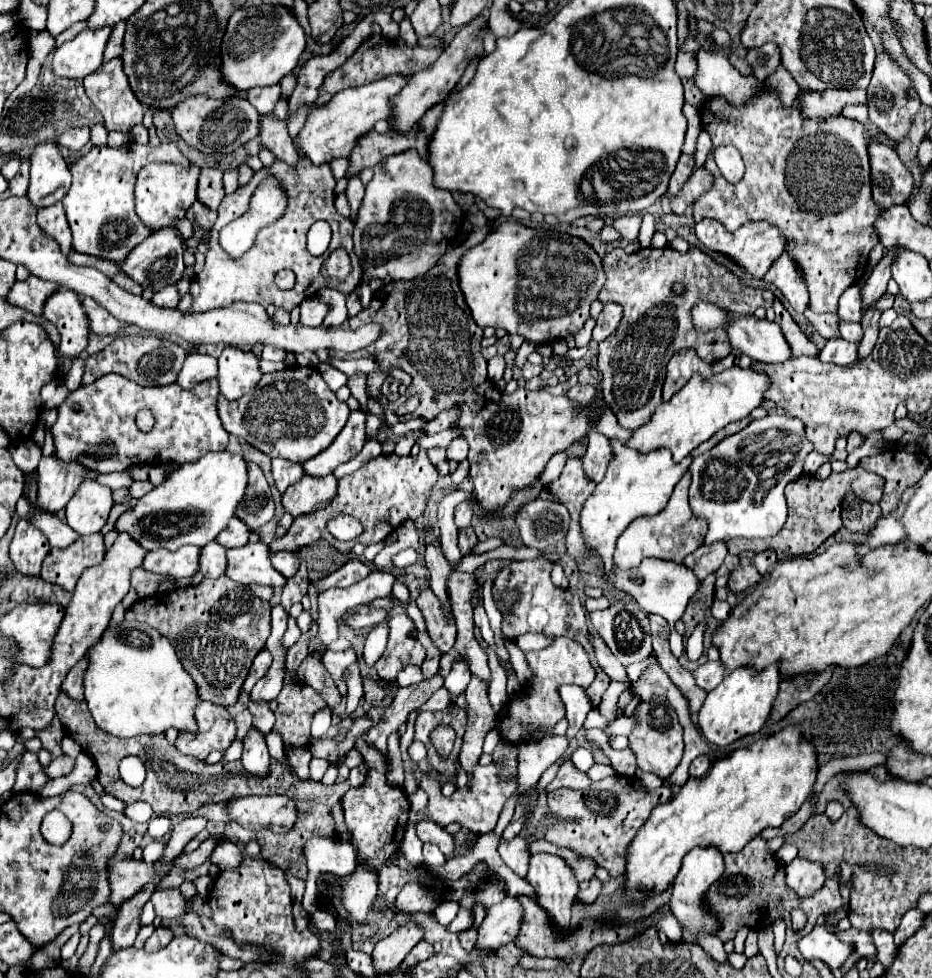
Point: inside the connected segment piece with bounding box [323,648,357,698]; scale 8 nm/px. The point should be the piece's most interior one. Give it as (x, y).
(335, 662)

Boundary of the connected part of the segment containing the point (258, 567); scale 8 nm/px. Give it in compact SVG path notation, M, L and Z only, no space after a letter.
M249 542L241 548L227 550L225 576L237 584L261 584L261 586L285 586L287 580L273 570L269 562L269 550L263 542Z

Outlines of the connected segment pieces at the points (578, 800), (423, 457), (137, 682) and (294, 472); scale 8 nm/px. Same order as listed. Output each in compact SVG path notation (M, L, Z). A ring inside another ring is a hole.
M609 776L599 782L593 782L587 792L581 790L557 790L549 792L549 808L559 816L559 820L545 818L543 838L551 844L565 846L575 850L581 856L589 856L597 866L605 868L611 878L617 878L625 872L625 848L647 822L655 804L667 802L671 798L671 788L663 784L657 790L643 788L637 778L627 776Z
M421 450L417 456L381 454L369 460L365 466L361 466L355 474L341 478L337 482L337 496L333 498L333 502L329 502L327 508L319 510L317 514L307 514L305 518L295 518L289 532L283 538L275 538L271 542L271 550L297 552L303 546L311 546L321 538L327 540L341 554L347 554L355 542L361 542L363 546L377 544L385 540L393 530L397 530L405 520L417 520L425 512L435 482L437 482L437 472L435 466L429 462L425 450ZM339 514L349 514L357 518L365 526L365 532L351 542L335 540L327 530L327 522Z
M107 628L97 644L87 648L87 670L83 674L83 690L85 690L85 702L89 706L89 712L93 714L95 724L119 738L131 738L139 734L161 734L169 726L175 726L177 730L193 730L193 710L197 704L197 692L193 686L193 680L183 670L173 646L169 640L157 632L145 632L149 636L149 642L145 646L131 646L127 640L131 630L135 628Z
M273 458L271 474L275 478L277 490L285 492L287 486L291 486L291 484L295 484L295 482L301 480L303 470L301 470L301 464L297 464L297 462L285 462L283 458Z

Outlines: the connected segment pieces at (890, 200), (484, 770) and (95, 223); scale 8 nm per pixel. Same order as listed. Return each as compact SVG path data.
M871 142L871 182L873 182L873 200L881 208L893 204L907 204L913 194L913 176L907 166L899 160L897 152L891 146Z
M497 764L477 766L477 770L473 774L475 776L473 778L473 788L459 788L451 796L443 796L441 790L439 790L439 782L433 776L425 774L421 778L421 788L427 792L429 802L427 802L427 806L425 806L423 812L411 812L409 820L431 820L431 822L435 822L439 826L447 826L451 822L457 822L463 828L469 828L469 830L479 832L479 834L493 830L495 824L497 824L497 818L499 818L499 812L501 812L505 800L511 794L515 794L515 790L517 790L517 780L501 782L497 778L497 772L499 772Z
M127 142L117 147L93 146L87 156L71 166L73 186L63 198L63 208L73 234L73 250L119 262L125 254L129 254L129 250L149 236L135 214L134 189L139 171L153 162L189 166L189 161L174 142L165 142L157 147L137 142Z

